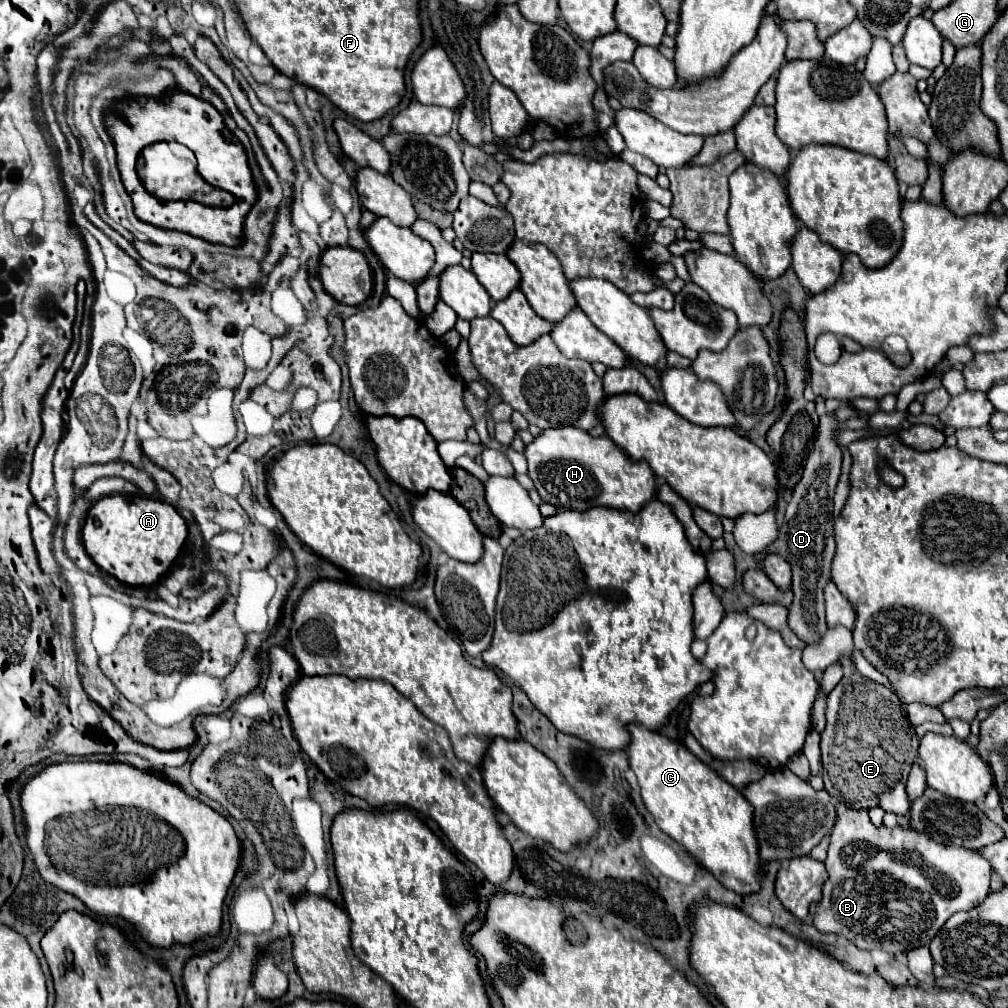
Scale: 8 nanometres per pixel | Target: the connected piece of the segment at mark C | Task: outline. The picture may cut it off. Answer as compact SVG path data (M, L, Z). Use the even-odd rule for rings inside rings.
M628 725L626 731L630 733L630 743L626 747L630 769L634 771L640 787L642 801L658 827L670 835L674 841L682 843L694 857L698 857L700 865L706 867L714 877L734 893L750 895L760 889L760 859L758 859L758 845L752 829L752 807L744 799L744 795L734 789L726 779L718 777L714 769L710 769L704 761L692 755L680 741L660 735L658 731L650 731L644 725Z

